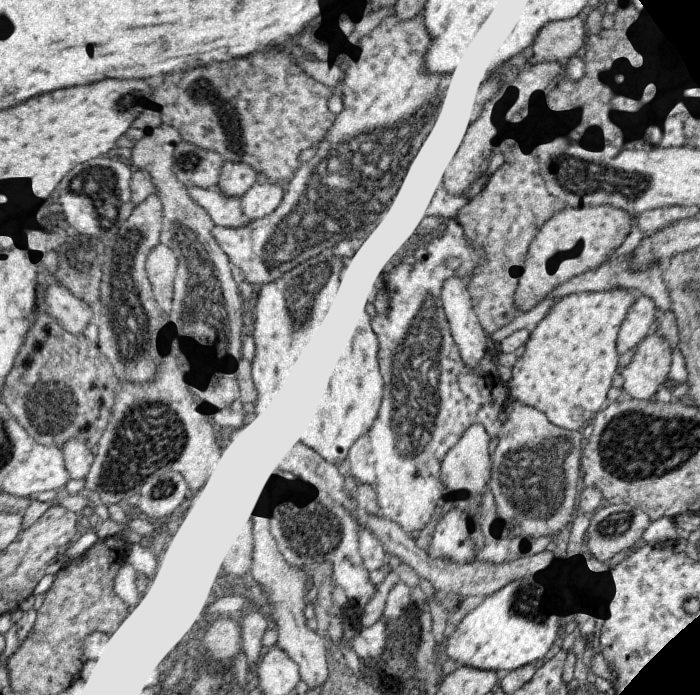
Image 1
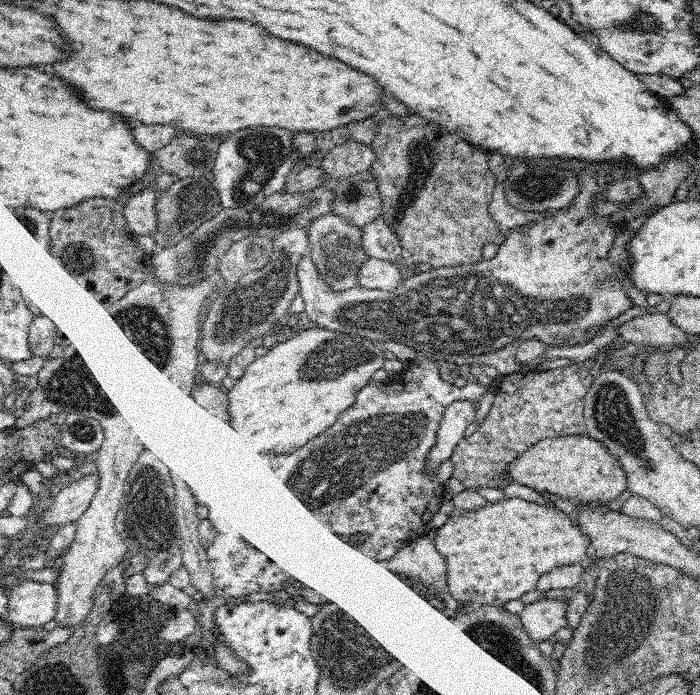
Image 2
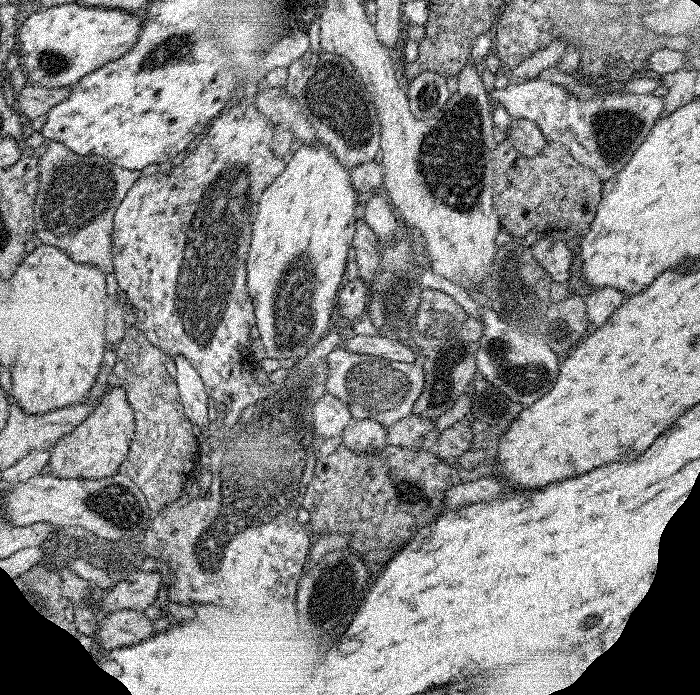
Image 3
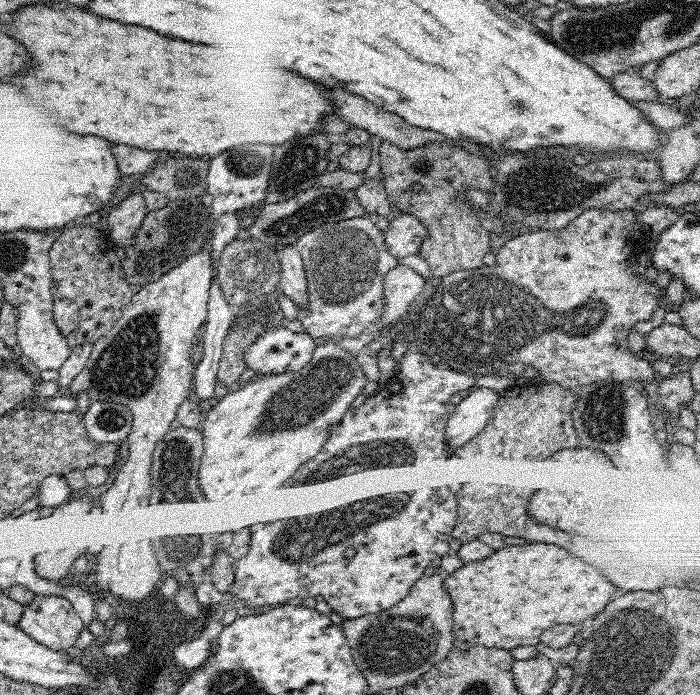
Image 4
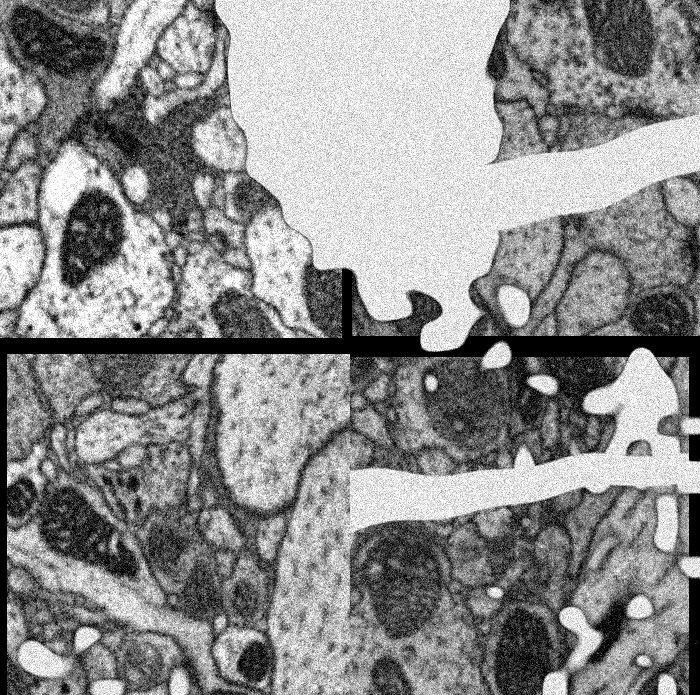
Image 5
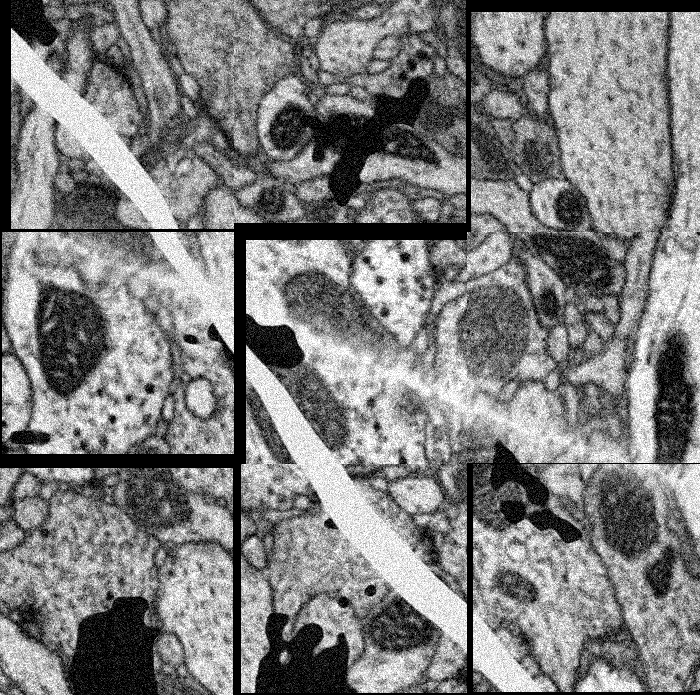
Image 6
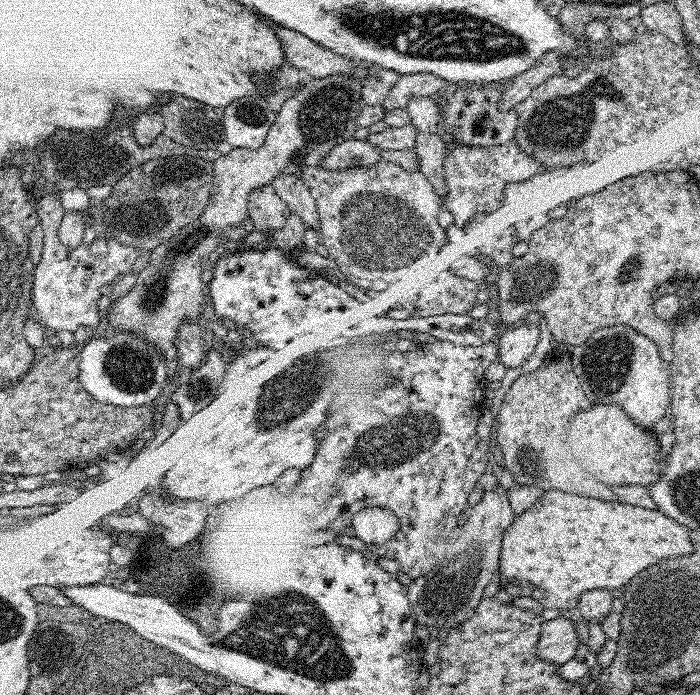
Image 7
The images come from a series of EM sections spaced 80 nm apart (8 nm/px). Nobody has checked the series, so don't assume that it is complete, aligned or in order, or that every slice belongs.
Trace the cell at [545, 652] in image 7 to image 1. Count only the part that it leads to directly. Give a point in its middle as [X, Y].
[648, 368]

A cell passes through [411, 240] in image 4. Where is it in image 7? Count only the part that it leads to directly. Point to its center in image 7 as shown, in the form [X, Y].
[475, 180]

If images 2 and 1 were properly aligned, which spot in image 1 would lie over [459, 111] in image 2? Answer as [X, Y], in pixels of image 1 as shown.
[199, 46]

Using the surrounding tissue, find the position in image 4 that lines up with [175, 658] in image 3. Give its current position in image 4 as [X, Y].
[691, 273]

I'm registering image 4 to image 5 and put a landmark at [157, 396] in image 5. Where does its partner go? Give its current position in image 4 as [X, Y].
[0, 290]

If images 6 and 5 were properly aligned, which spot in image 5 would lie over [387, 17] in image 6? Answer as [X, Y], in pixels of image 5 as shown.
[153, 421]

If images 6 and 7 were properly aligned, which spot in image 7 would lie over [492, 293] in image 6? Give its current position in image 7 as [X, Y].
[345, 222]

